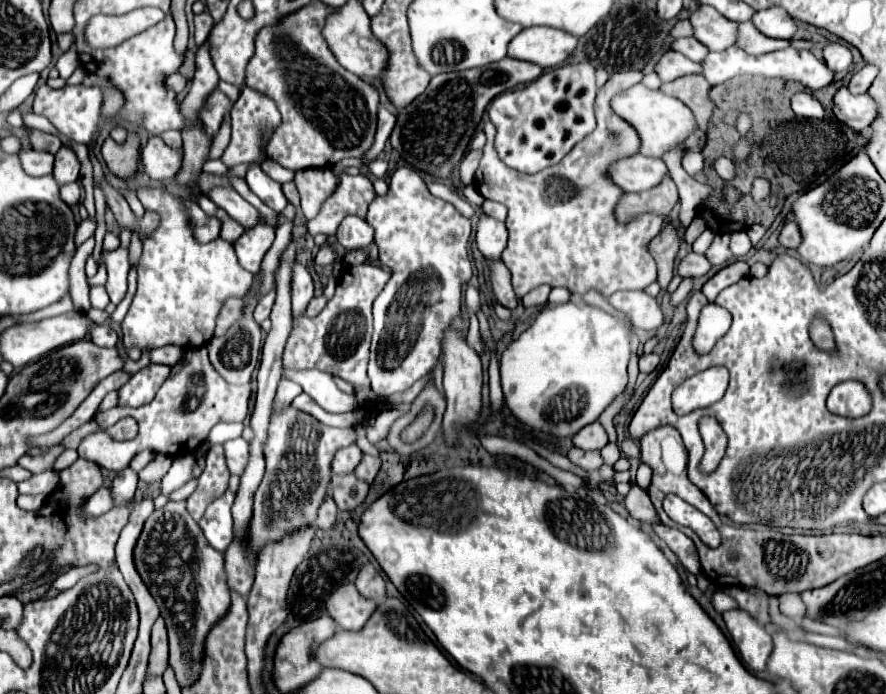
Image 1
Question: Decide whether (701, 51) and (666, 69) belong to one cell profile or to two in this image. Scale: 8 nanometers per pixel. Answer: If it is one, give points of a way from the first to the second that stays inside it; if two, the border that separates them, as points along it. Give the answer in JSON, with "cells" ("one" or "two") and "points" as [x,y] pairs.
{"cells":"two","points":[[671,49],[678,51],[679,53],[682,53],[683,55],[685,55],[686,58],[691,59],[691,61],[702,64]]}

